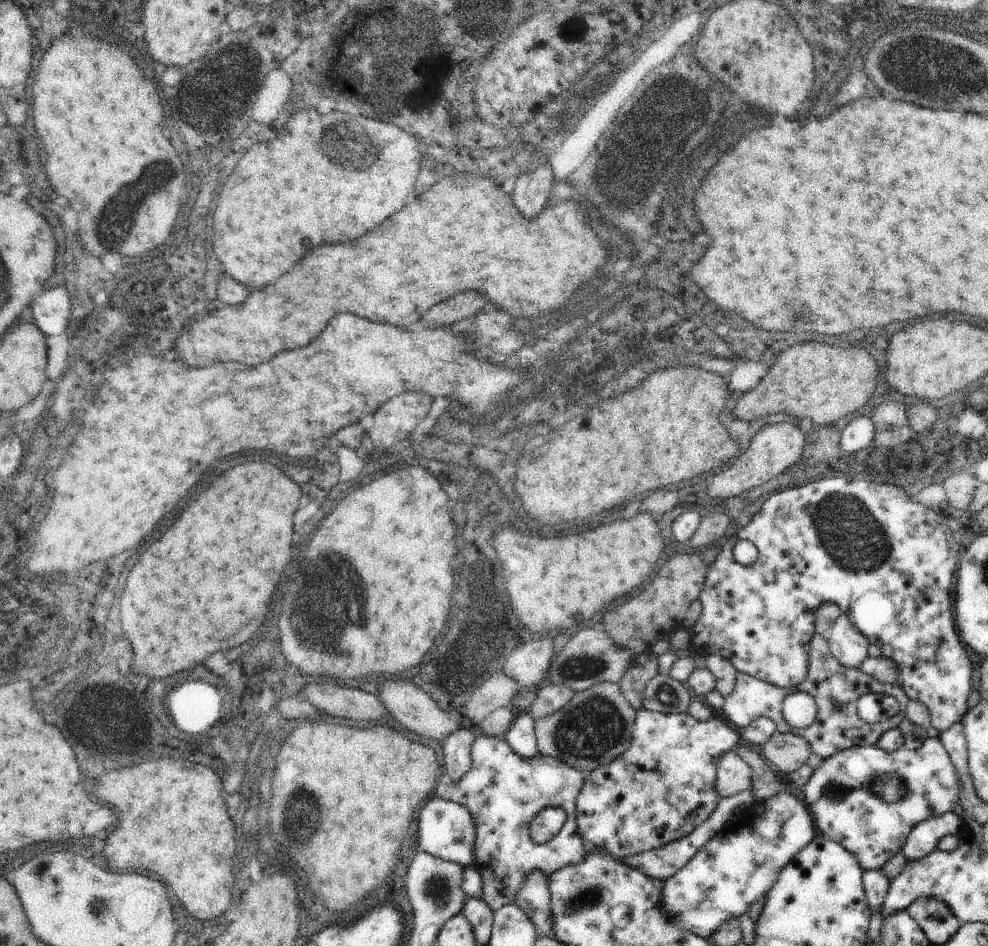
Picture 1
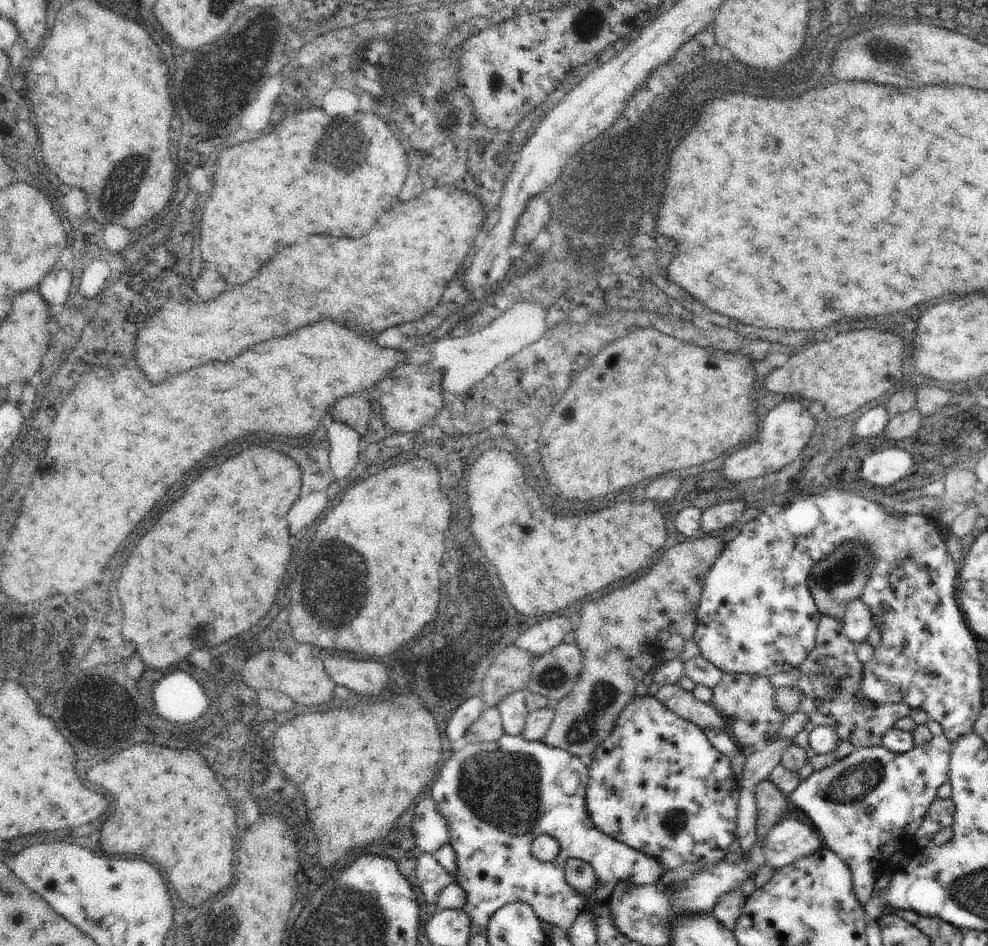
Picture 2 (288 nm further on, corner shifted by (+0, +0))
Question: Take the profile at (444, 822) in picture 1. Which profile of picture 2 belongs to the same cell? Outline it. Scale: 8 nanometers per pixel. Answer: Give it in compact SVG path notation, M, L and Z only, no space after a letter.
M423 798L421 802L415 802L411 832L415 846L421 848L423 854L433 854L449 842L447 822L437 812L435 802L431 798Z

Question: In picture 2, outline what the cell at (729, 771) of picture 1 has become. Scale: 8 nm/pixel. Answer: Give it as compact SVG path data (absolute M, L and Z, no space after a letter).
M775 740L767 742L765 746L747 752L747 760L743 764L743 770L739 774L739 790L747 788L753 790L761 782L765 782L775 766L779 766L783 752L793 744L793 740Z

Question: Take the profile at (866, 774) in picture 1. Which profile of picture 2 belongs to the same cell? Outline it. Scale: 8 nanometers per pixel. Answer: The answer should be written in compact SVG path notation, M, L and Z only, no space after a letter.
M943 732L919 748L913 746L913 750L905 754L893 754L883 746L861 748L829 768L823 768L819 772L813 770L813 774L803 780L793 790L793 794L789 794L789 800L809 816L813 830L823 842L823 848L839 854L841 860L849 866L853 892L861 906L871 900L873 890L879 886L877 878L881 876L881 868L887 866L889 858L895 852L903 852L903 846L909 846L913 842L913 836L921 826L925 812L937 800L937 788L949 780L949 750L951 742Z

